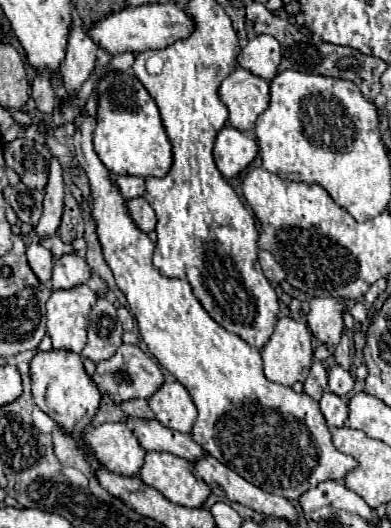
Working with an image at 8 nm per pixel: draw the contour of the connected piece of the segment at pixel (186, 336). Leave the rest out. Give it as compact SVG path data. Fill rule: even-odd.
M79 113L75 125L77 125L77 133L73 137L75 159L79 161L79 167L87 173L91 183L91 209L97 221L99 243L103 247L109 267L115 273L119 289L127 297L131 313L137 319L139 333L147 349L183 387L187 387L189 395L193 397L193 403L197 405L199 415L191 431L193 441L199 443L207 453L211 453L219 463L227 465L255 487L267 493L281 495L289 501L299 499L305 491L317 487L323 481L345 479L345 475L357 467L357 461L351 455L345 455L335 449L327 423L319 411L319 403L311 399L307 393L295 393L291 387L267 381L267 377L263 375L263 361L259 351L255 347L249 347L241 337L217 325L201 307L201 303L195 299L195 295L191 293L191 285L187 281L163 277L153 267L151 257L155 251L155 243L149 239L147 233L139 231L137 225L131 221L125 207L125 199L119 197L115 183L109 179L107 167L93 151L91 135L95 129L95 119Z

